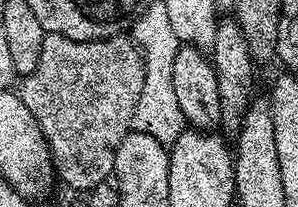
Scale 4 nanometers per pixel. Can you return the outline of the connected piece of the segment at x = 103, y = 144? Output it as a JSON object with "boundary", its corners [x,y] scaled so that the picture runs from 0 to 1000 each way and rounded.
{"boundary":[[[154,159],[117,343],[81,357],[74,391],[84,396],[64,425],[64,464],[91,536],[117,565],[131,633],[144,633],[178,826],[201,889],[208,874],[245,913],[295,923],[379,855],[386,729],[399,729],[399,691],[413,691],[419,657],[450,618],[456,502],[466,498],[487,372],[477,242],[460,242],[443,188],[419,174],[433,169],[349,179],[329,198],[255,198],[195,159]]]}

